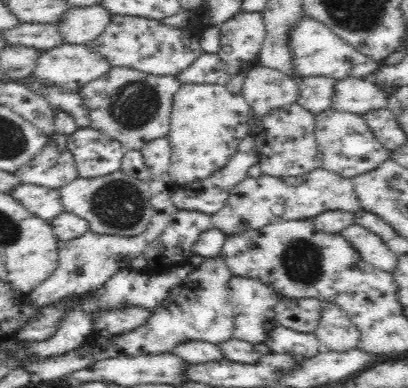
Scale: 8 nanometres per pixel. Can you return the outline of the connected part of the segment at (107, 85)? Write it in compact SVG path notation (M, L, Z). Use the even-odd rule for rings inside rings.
M111 67L99 79L80 87L78 94L84 100L90 127L117 139L128 150L141 150L153 139L167 137L173 97L181 87L173 75L152 75L126 67Z

